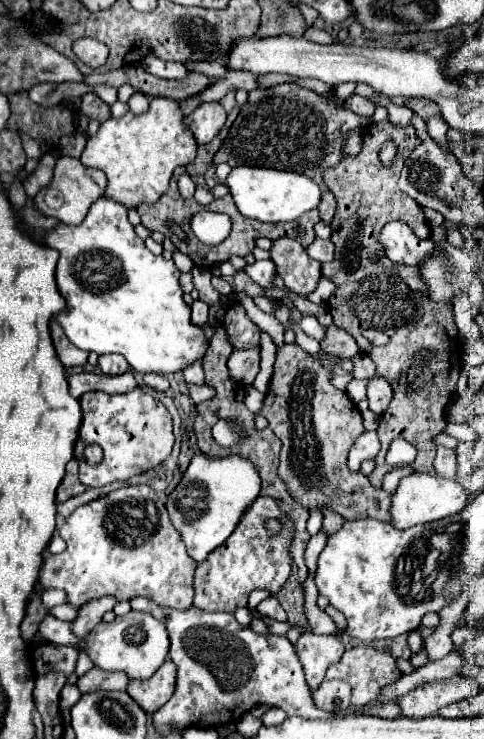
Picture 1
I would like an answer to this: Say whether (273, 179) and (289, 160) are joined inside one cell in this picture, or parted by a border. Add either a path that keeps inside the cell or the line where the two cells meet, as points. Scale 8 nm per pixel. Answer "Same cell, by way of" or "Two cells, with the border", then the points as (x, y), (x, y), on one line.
Two cells, with the border (232, 167), (239, 165), (259, 166), (304, 174), (304, 176), (311, 178), (320, 187), (321, 200), (317, 208)

